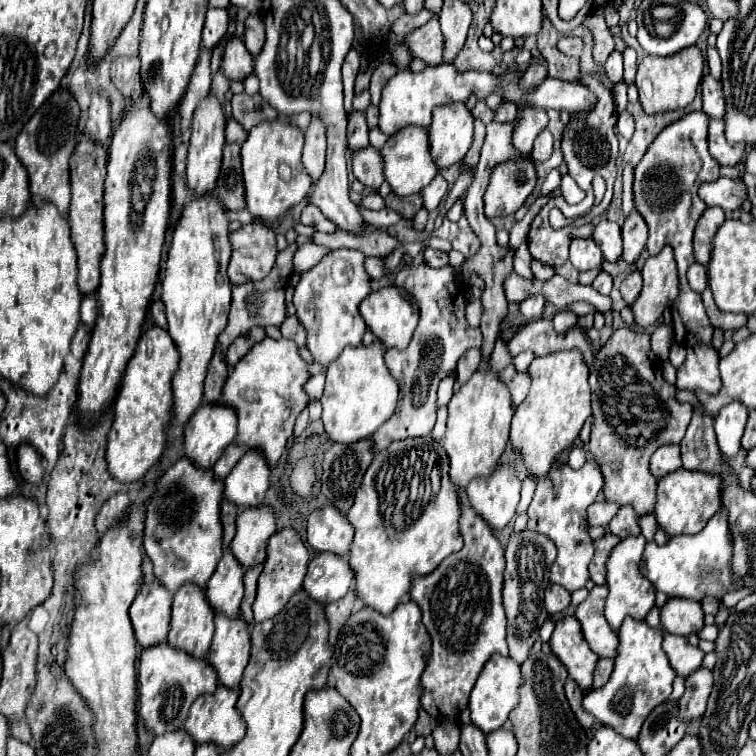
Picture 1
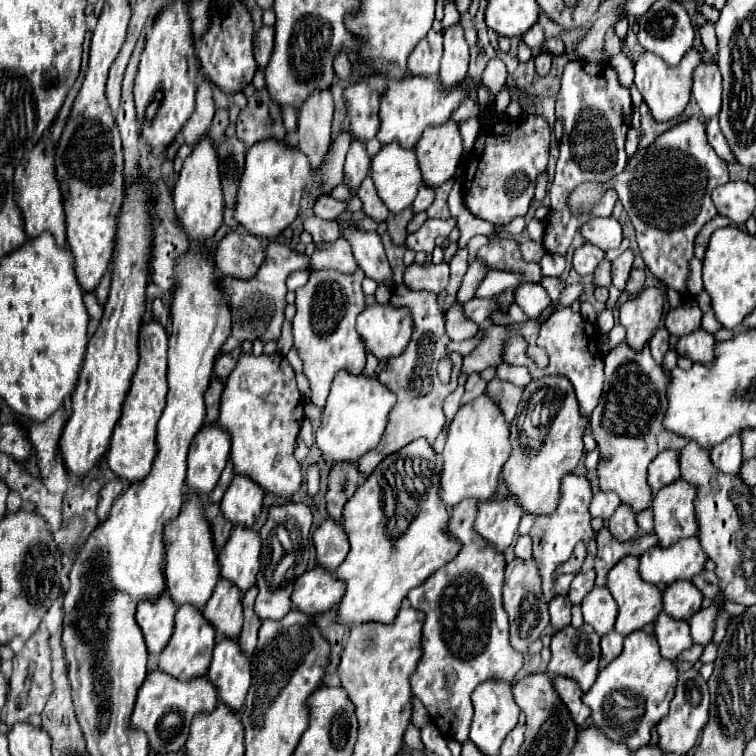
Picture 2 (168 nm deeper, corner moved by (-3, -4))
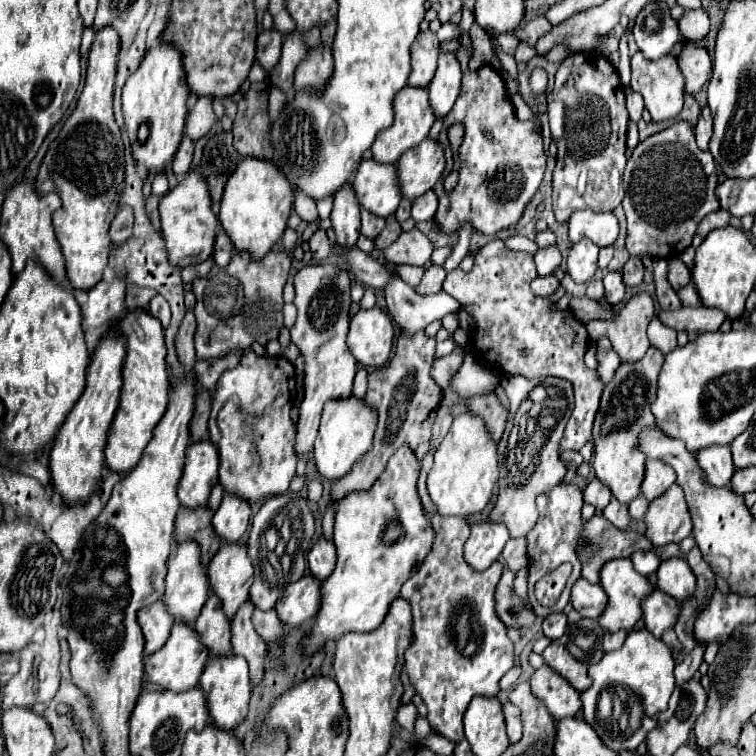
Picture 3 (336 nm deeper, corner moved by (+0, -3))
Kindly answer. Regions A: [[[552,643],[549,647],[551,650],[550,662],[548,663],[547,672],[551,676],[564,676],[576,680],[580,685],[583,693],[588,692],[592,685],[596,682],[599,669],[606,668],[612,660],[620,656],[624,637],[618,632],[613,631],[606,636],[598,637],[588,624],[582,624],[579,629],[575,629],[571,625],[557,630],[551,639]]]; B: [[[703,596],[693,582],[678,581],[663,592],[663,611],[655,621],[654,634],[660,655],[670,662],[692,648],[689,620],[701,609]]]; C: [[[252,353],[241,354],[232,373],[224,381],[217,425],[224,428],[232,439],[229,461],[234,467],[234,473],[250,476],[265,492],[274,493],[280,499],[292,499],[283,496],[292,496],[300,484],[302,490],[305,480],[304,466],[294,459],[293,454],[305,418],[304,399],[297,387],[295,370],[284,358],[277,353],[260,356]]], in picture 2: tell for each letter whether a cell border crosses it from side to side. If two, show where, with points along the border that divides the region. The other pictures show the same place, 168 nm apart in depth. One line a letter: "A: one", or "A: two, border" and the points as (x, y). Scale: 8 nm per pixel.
A: two, border (601, 637), (600, 653), (599, 668)
B: two, border (663, 611), (676, 619), (688, 622)
C: one

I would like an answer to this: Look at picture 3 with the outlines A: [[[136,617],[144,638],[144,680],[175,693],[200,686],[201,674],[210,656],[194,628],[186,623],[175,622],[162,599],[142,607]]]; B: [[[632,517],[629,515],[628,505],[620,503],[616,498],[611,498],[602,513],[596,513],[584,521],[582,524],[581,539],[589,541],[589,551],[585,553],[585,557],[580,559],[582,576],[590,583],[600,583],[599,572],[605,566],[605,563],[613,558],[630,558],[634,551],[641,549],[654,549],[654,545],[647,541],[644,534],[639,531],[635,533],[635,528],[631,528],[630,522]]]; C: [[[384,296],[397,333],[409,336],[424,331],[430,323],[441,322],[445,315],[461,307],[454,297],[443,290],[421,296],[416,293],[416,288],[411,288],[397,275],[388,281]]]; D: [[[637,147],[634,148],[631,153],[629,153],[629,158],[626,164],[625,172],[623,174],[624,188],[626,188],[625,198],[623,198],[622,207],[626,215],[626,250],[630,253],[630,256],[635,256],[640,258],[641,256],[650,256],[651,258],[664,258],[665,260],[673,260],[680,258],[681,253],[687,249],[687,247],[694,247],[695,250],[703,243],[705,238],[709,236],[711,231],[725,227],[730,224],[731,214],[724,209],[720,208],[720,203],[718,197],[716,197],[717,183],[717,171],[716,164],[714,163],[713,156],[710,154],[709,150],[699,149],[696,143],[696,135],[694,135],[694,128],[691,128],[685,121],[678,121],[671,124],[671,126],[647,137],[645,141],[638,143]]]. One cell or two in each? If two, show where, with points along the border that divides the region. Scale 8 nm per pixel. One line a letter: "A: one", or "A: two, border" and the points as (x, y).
A: two, border (175, 622), (166, 641), (156, 651), (144, 656)
B: two, border (600, 513), (620, 529), (631, 528)
C: one
D: two, border (719, 207), (717, 210), (709, 212), (698, 223), (691, 239), (692, 245)

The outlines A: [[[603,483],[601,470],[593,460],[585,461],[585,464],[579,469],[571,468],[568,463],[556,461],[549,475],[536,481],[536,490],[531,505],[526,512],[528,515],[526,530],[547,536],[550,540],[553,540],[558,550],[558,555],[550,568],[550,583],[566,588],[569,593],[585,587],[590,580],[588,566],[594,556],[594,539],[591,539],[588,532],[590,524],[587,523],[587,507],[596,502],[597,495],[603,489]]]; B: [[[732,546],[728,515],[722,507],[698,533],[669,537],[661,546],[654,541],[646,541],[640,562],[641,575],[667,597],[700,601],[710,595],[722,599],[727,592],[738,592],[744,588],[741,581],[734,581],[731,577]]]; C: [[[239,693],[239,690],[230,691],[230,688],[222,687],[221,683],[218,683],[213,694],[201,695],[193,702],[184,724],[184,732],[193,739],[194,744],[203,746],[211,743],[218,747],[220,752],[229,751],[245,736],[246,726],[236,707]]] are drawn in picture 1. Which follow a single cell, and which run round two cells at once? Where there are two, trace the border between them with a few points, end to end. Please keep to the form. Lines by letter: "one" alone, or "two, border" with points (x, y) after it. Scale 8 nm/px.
A: one
B: one
C: one

